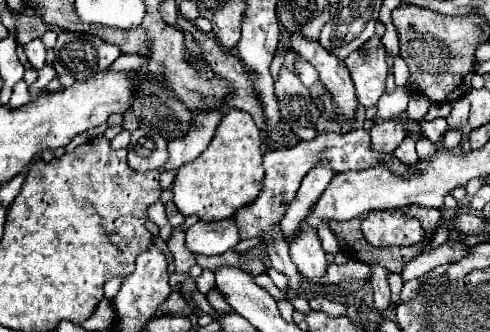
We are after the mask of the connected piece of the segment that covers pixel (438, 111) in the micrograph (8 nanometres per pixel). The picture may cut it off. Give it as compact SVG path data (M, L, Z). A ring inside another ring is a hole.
M449 102L438 104L433 103L429 111L427 112L427 115L423 118L423 121L430 121L437 117L446 118L449 116L451 110L452 106Z

